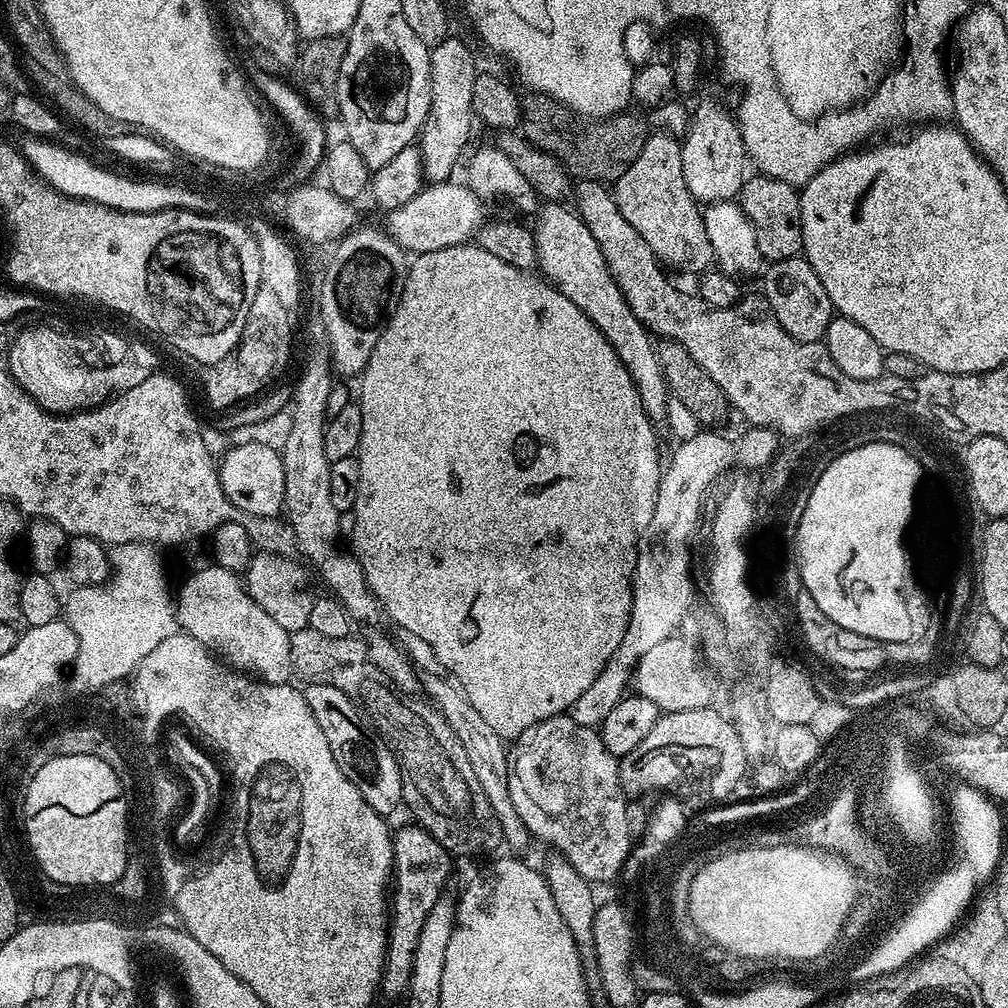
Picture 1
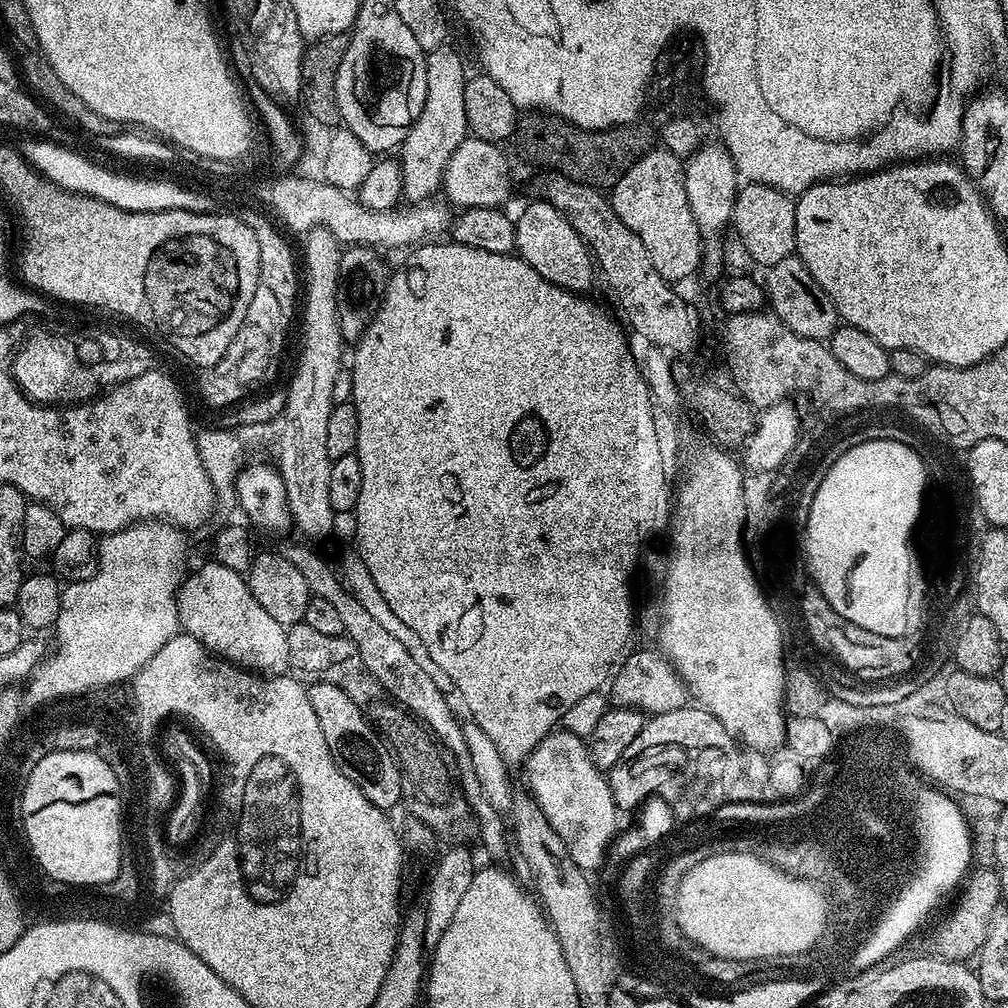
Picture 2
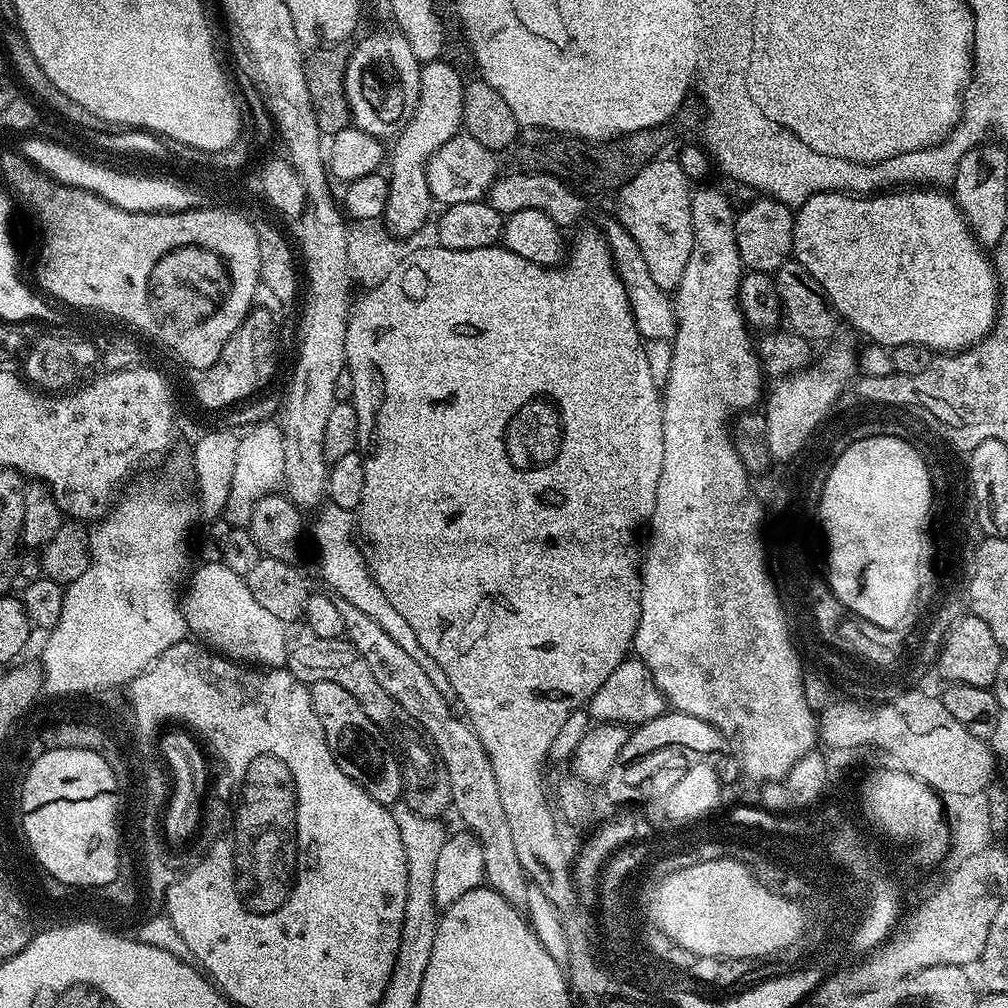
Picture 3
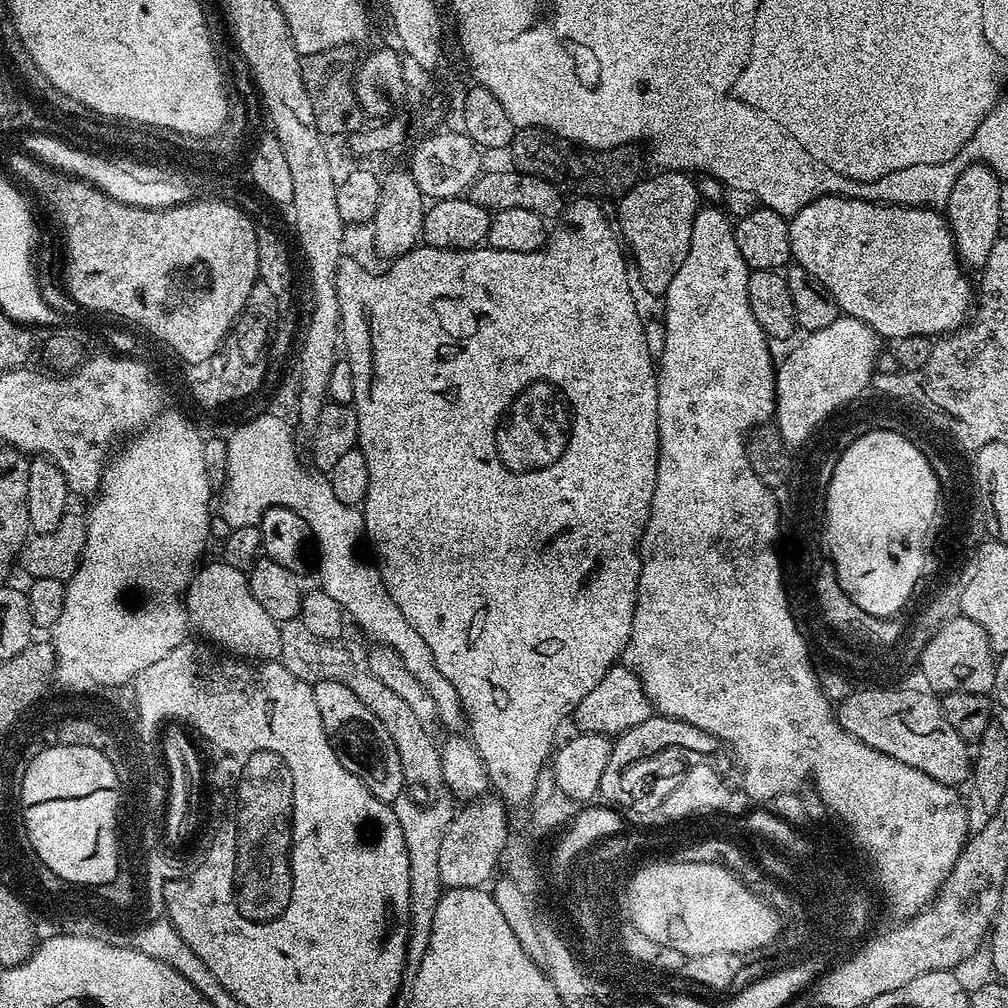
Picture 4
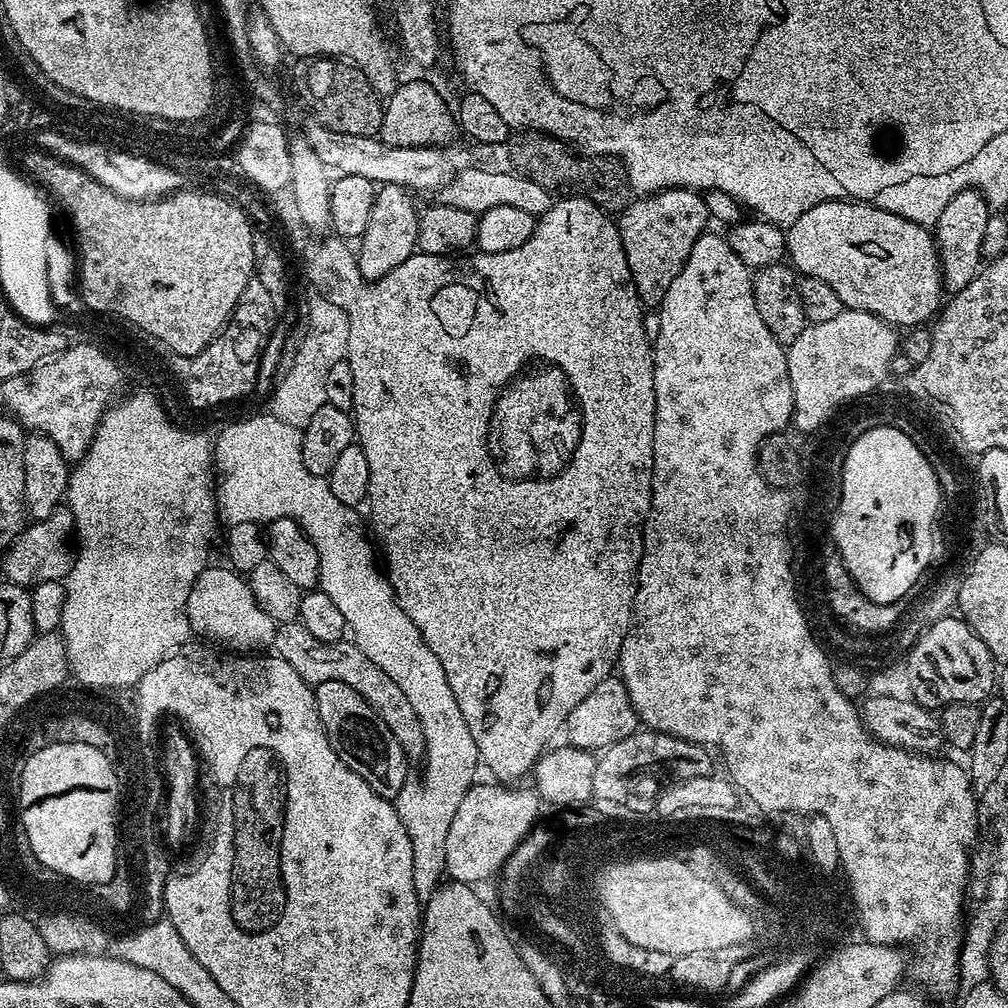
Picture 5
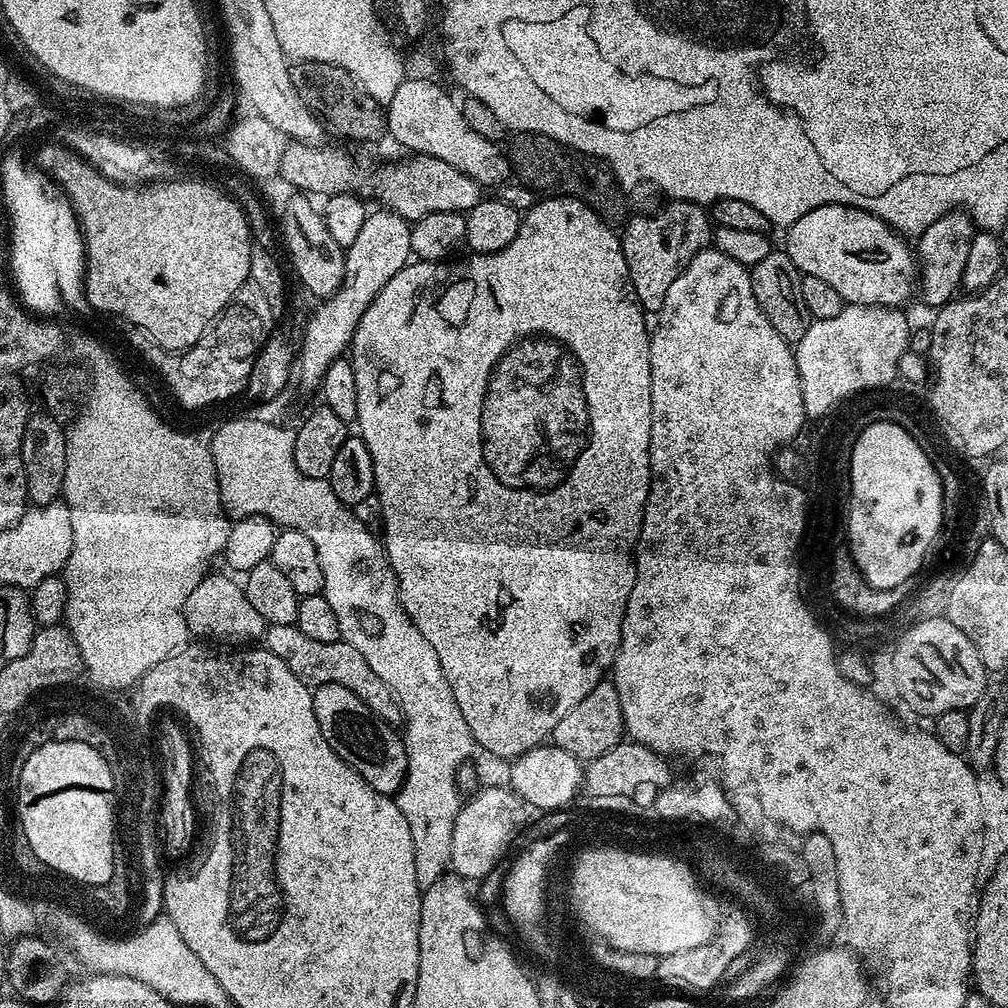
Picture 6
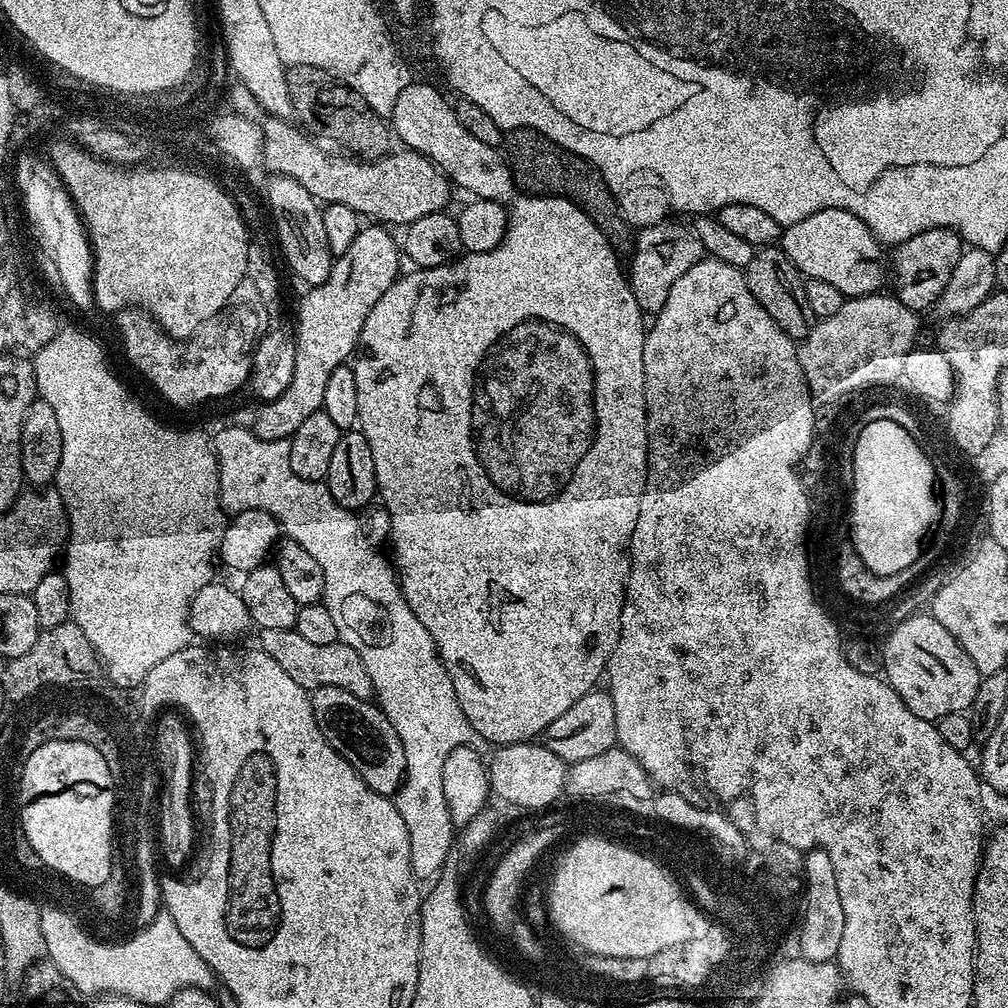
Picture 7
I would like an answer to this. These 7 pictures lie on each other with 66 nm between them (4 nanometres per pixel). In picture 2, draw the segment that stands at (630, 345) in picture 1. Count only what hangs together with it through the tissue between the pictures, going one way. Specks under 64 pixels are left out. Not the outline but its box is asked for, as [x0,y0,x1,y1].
[515,198,598,294]

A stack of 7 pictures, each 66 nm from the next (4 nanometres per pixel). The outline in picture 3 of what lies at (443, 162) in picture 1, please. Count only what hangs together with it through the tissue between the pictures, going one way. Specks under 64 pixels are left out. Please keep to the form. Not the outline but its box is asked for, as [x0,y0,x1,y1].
[382,58,465,238]

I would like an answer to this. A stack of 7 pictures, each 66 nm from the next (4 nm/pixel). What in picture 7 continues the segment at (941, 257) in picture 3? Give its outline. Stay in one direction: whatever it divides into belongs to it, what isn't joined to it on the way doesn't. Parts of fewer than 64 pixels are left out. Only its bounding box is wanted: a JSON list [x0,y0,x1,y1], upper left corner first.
[778,210,886,298]

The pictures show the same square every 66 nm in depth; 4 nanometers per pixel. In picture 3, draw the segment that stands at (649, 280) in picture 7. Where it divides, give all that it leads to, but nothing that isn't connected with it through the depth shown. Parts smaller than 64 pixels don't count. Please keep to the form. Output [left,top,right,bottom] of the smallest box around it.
[614,158,694,293]

